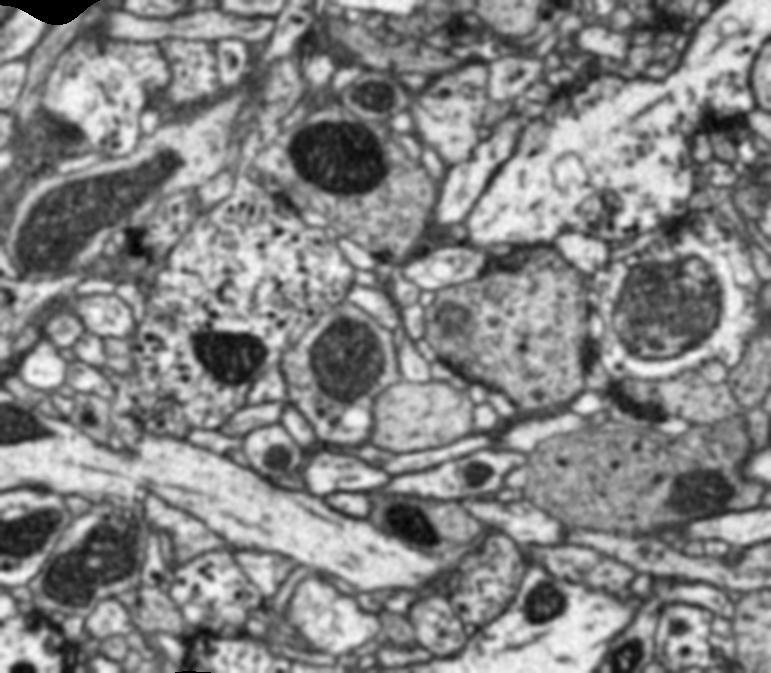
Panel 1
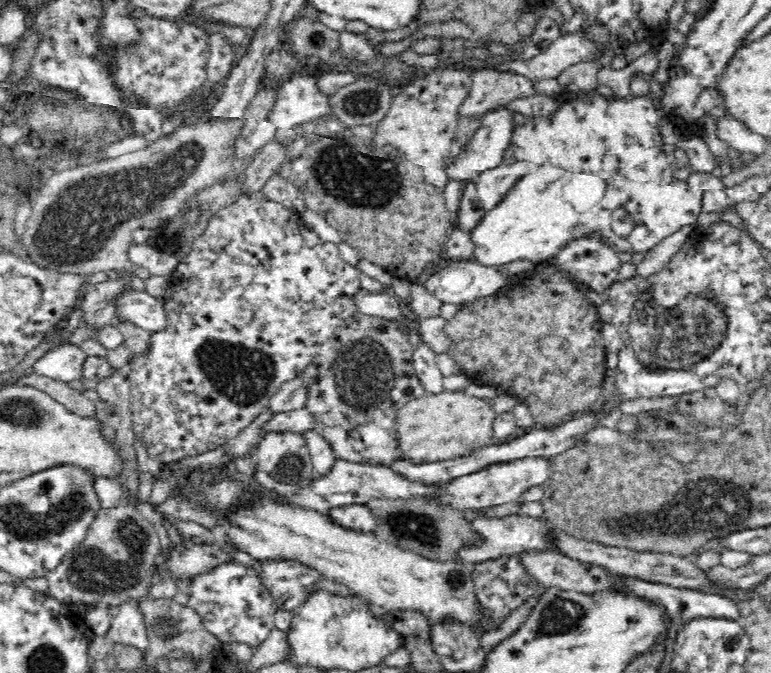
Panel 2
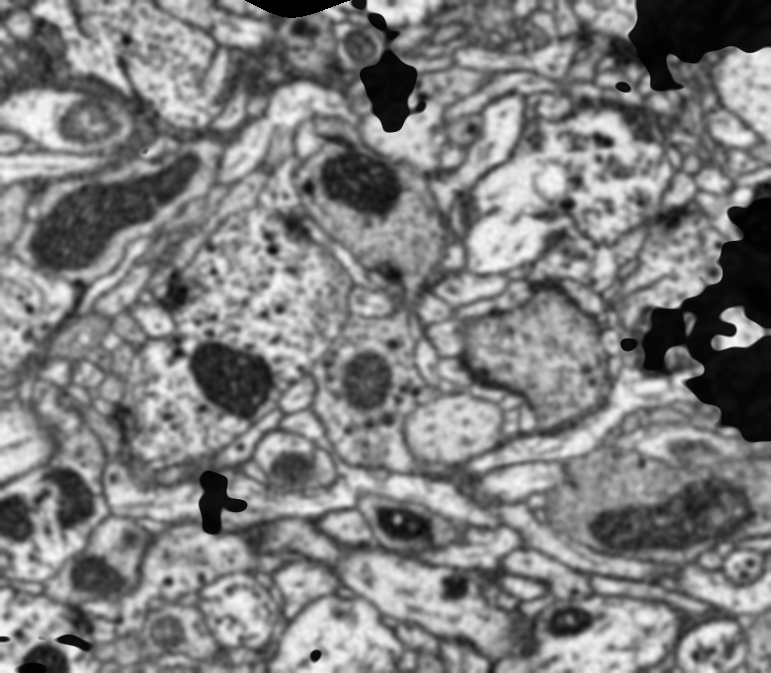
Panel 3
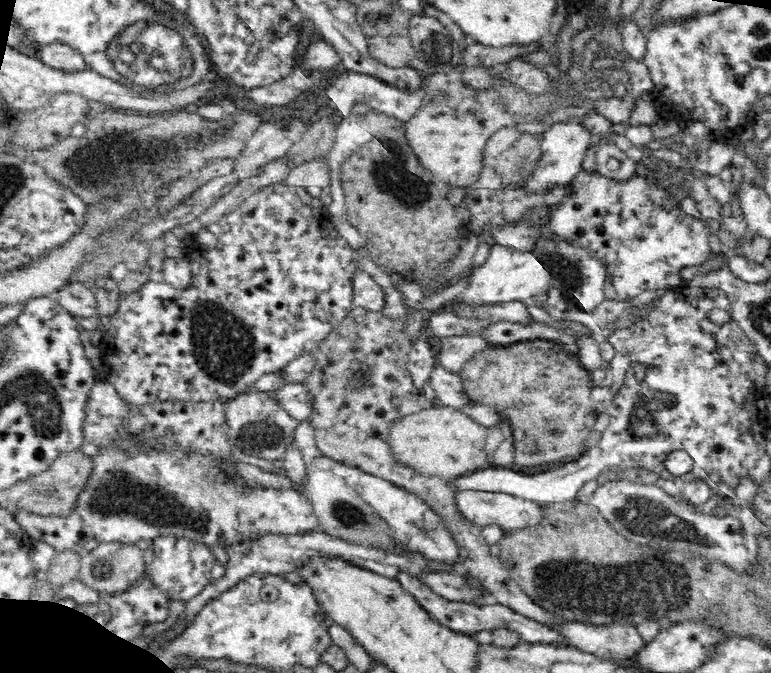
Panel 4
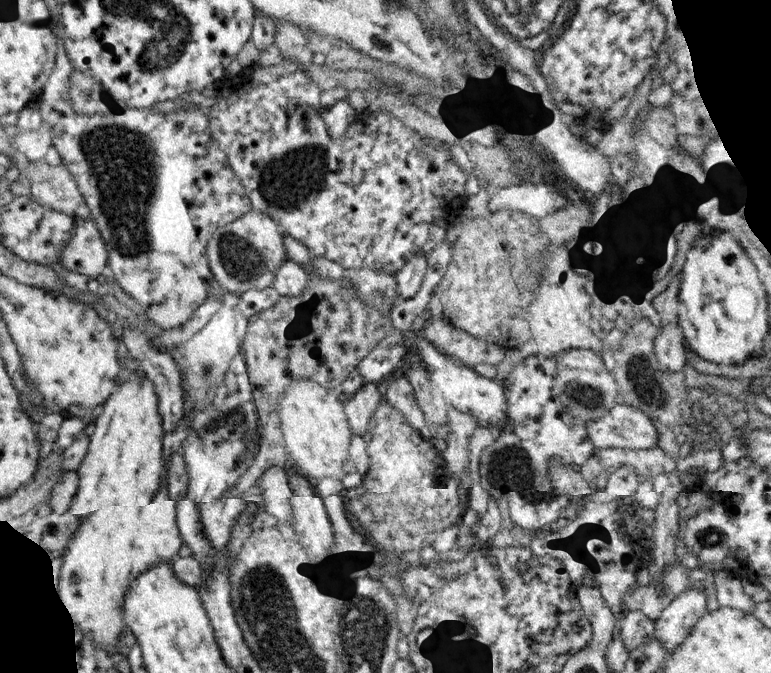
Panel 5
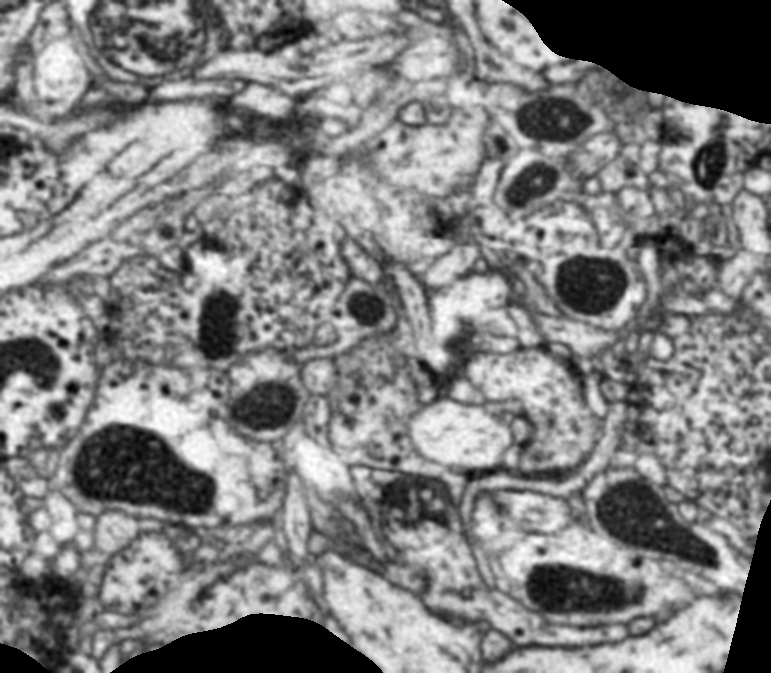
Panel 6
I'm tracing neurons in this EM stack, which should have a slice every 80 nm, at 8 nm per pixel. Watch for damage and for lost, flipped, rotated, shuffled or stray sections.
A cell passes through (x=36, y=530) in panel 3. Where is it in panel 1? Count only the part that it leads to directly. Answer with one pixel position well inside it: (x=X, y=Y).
(x=7, y=539)

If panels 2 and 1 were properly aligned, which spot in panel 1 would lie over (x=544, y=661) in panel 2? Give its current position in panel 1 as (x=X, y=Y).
(x=531, y=648)

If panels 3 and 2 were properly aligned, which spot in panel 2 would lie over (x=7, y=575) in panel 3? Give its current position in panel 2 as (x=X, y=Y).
(x=8, y=570)

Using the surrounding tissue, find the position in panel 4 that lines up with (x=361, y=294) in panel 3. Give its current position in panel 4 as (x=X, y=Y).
(x=370, y=290)

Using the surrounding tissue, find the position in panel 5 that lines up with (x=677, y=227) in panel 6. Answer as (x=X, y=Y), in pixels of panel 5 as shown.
(x=646, y=542)

